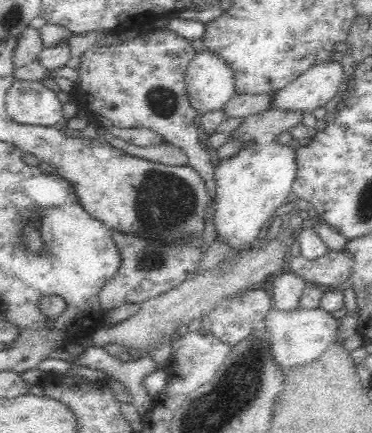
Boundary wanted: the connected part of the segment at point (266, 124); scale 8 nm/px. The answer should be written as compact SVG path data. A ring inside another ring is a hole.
M271 107L261 113L255 113L250 117L243 119L241 125L241 141L253 139L259 133L271 131L271 133L281 133L285 127L294 127L298 125L303 115L306 114L304 109L284 109L283 107Z

